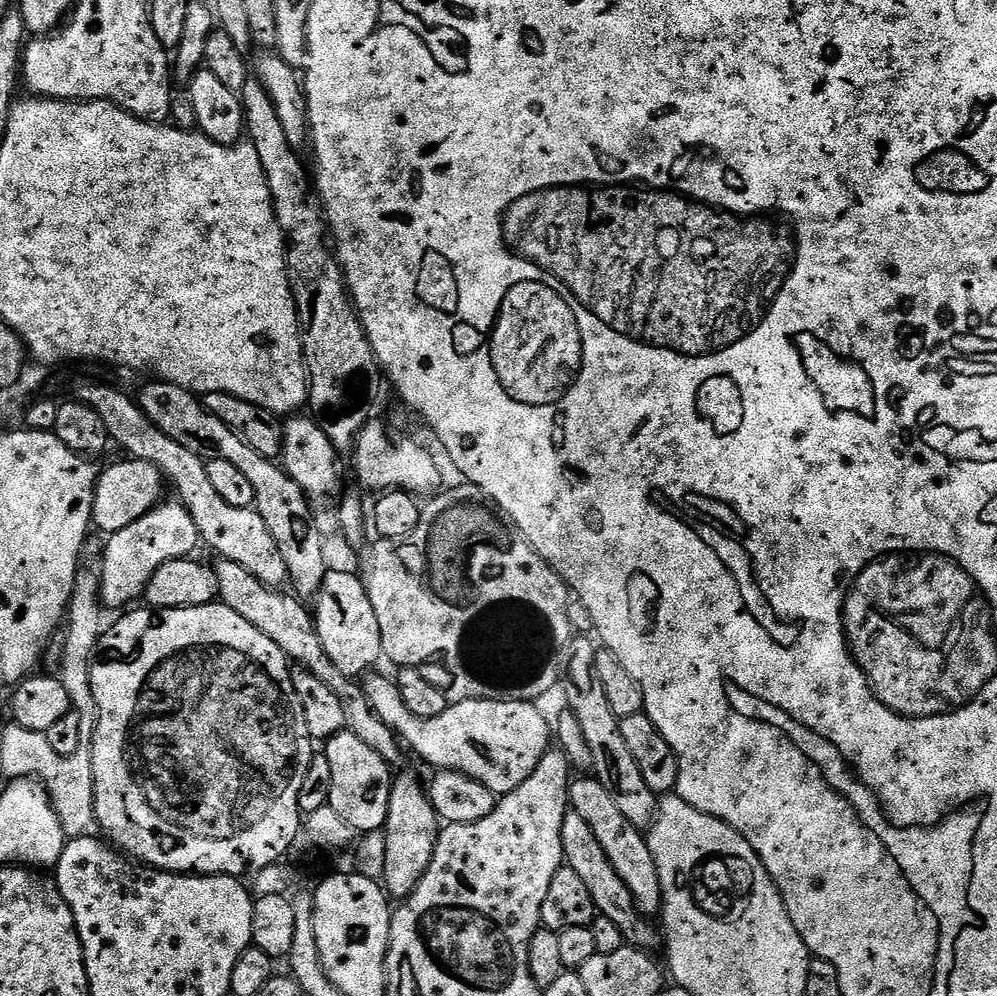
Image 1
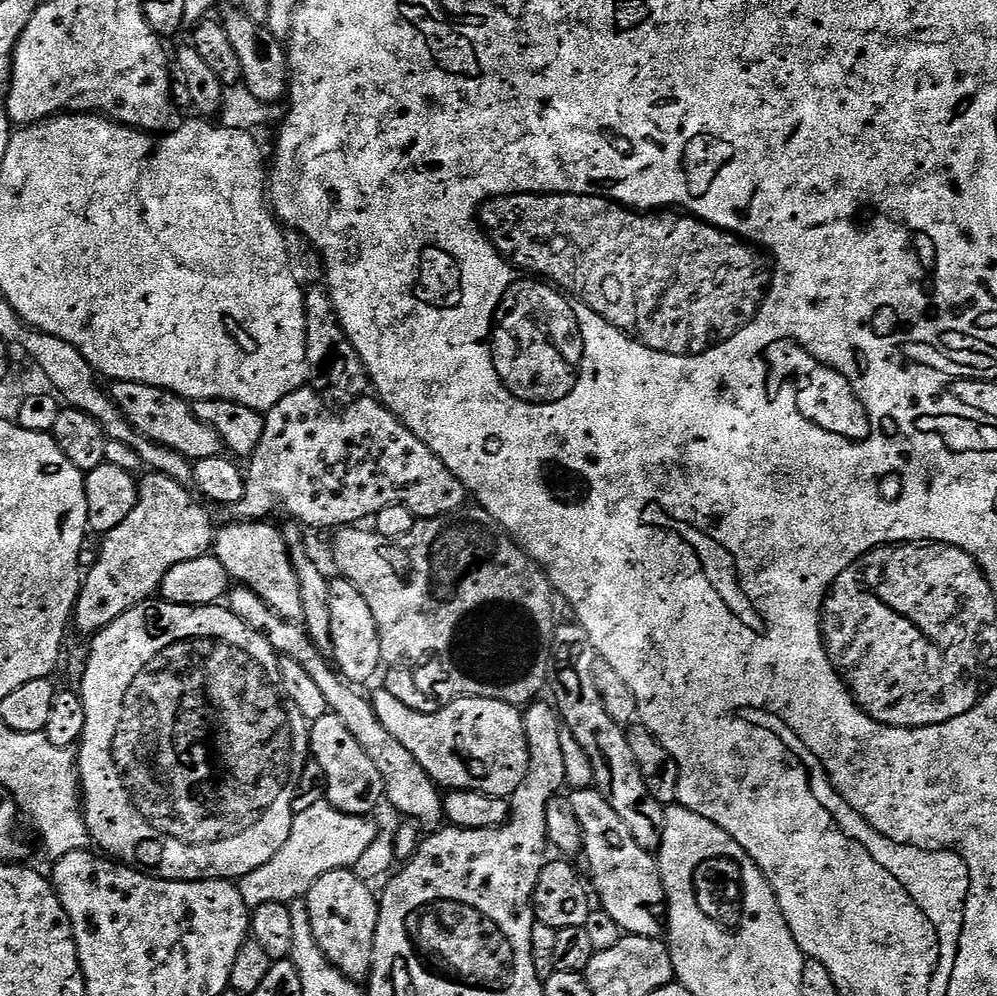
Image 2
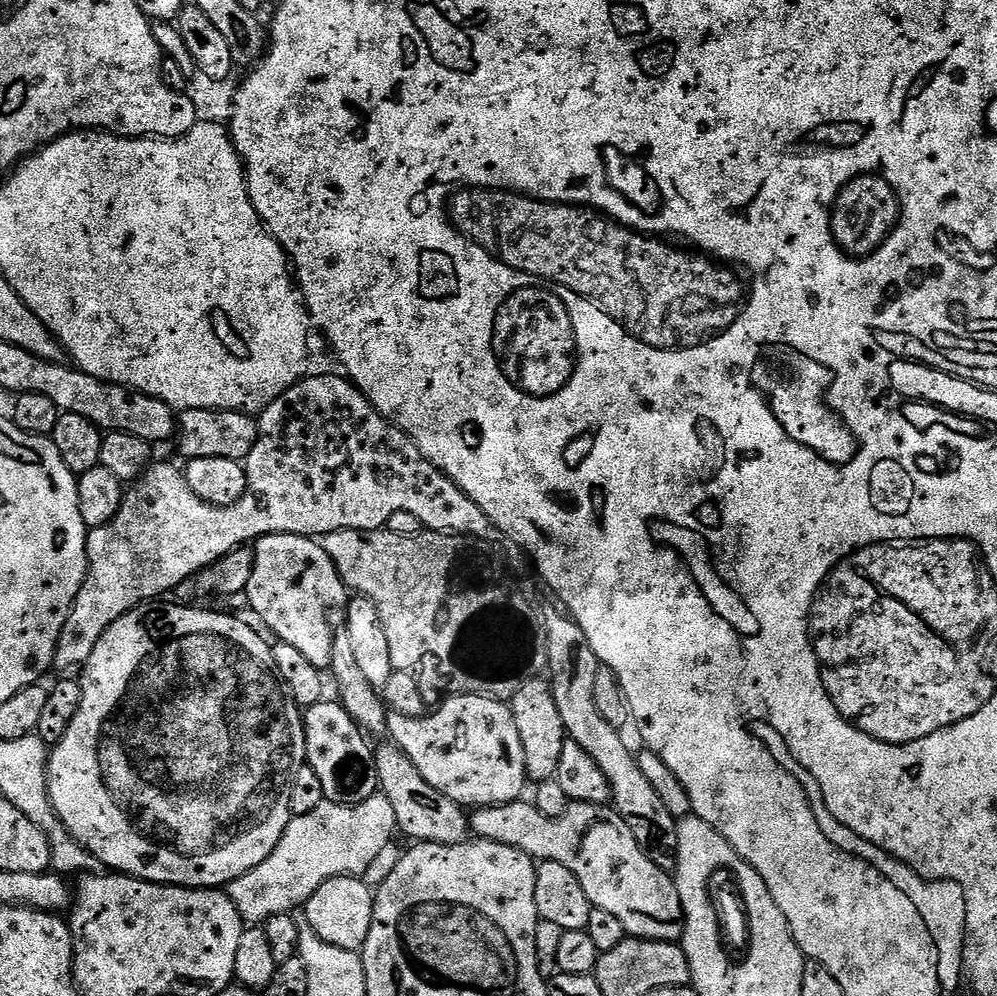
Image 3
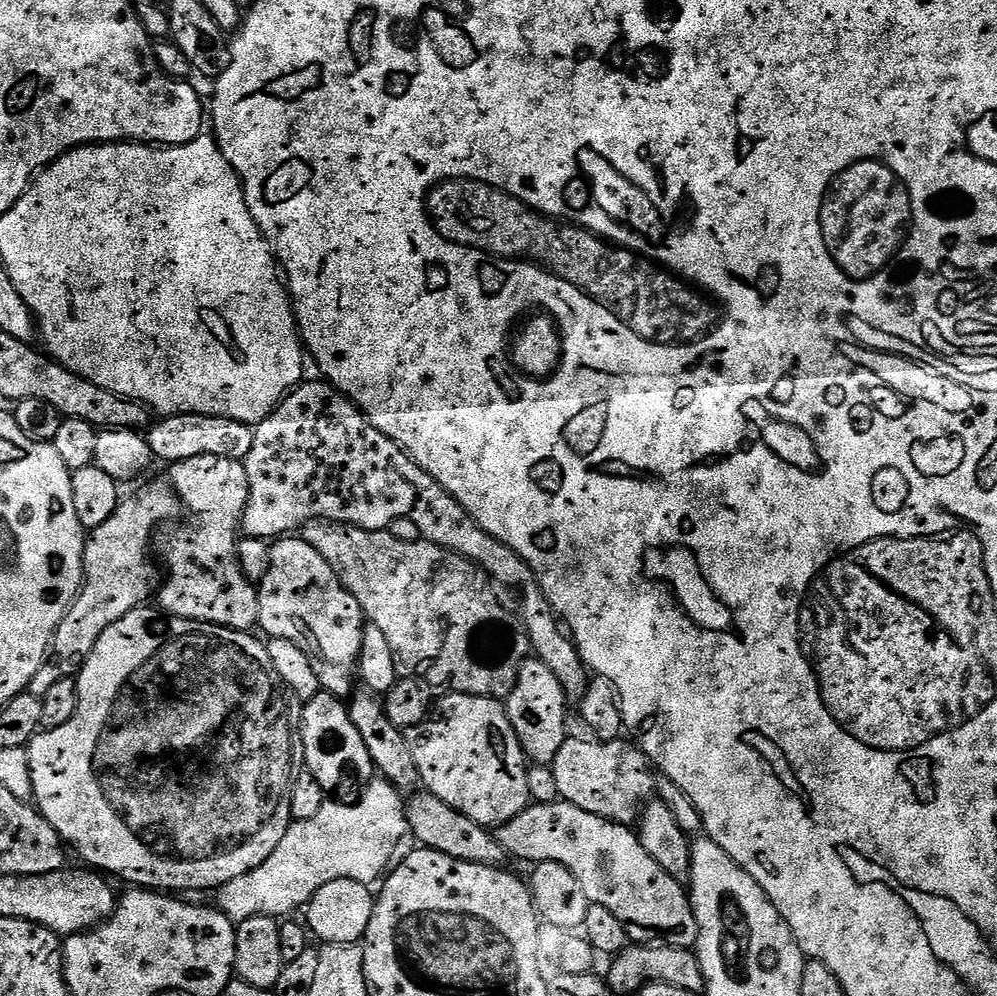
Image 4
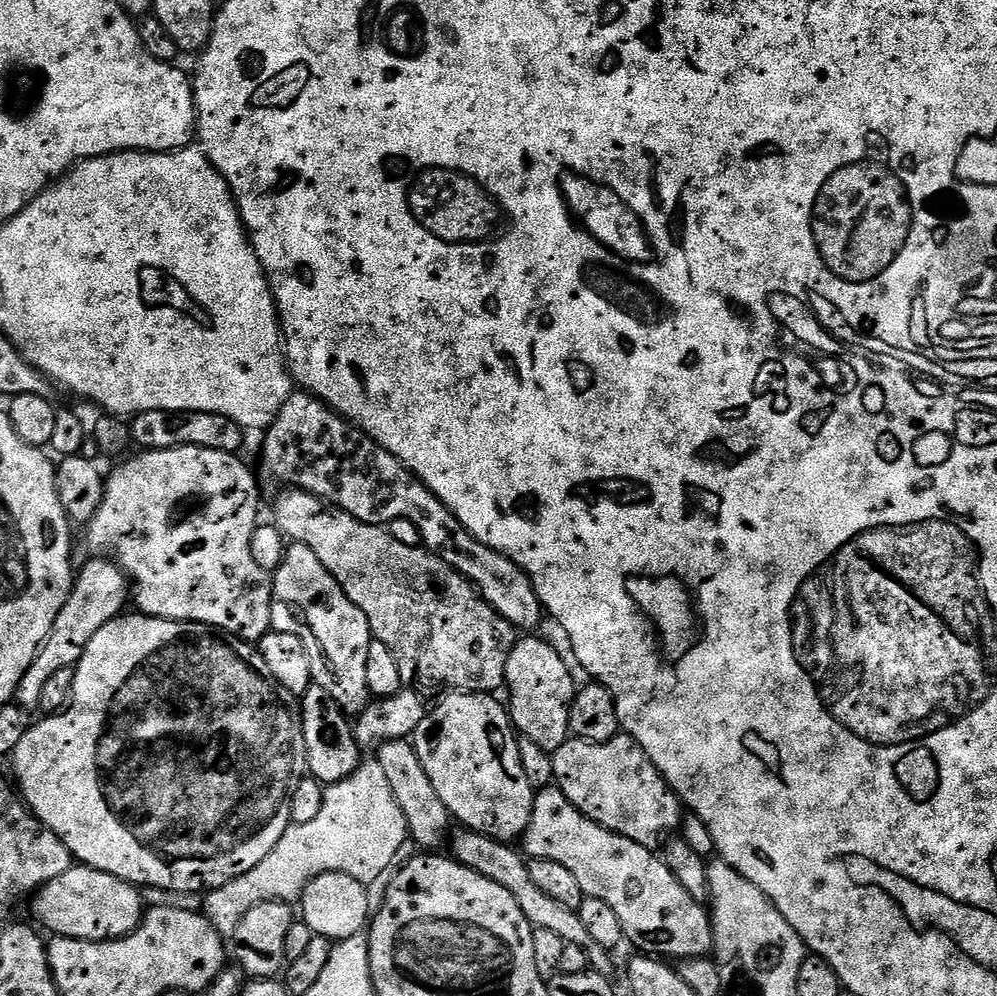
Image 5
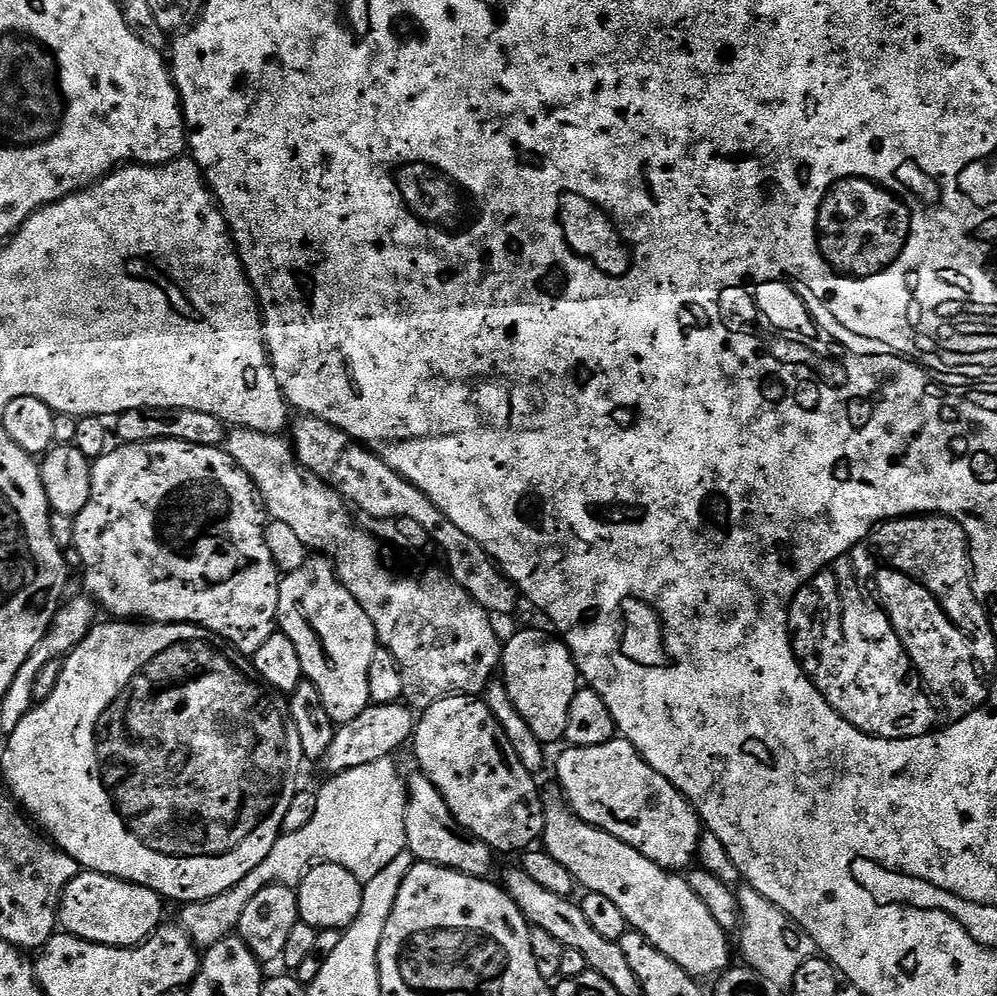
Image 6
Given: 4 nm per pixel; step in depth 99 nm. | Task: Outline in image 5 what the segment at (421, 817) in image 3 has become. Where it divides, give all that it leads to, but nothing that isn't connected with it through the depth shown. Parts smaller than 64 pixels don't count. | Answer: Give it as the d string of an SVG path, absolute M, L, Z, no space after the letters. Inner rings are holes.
M471 830L456 831L460 832L456 832L452 836L451 859L457 860L459 864L474 870L478 874L482 874L482 878L490 878L490 882L498 882L498 886L510 890L514 902L518 902L522 914L526 914L526 918L531 922L533 928L550 930L553 934L558 934L558 938L562 938L565 944L582 946L588 955L591 971L599 972L600 975L607 977L613 975L612 960L608 957L611 956L609 949L598 946L598 942L594 942L594 938L590 938L586 926L582 926L582 918L577 909L564 907L559 905L558 902L554 902L530 879L528 860L517 849L516 853L512 849L515 847L511 843L495 840L481 832Z

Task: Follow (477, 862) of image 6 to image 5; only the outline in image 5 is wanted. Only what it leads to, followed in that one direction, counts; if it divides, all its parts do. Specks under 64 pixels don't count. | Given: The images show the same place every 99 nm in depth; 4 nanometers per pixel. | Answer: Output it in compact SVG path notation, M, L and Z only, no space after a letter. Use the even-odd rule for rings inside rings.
M388 740L376 750L376 762L382 766L386 778L389 779L391 792L401 807L407 820L411 839L416 840L423 849L434 850L442 840L442 832L450 825L450 817L445 803L434 790L430 778L426 777L422 764L418 761L415 747L408 740Z

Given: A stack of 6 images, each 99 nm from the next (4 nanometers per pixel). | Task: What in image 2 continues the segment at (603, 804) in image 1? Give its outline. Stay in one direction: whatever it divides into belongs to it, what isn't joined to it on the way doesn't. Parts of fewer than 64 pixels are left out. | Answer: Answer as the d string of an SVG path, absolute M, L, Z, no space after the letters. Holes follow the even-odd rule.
M595 787L573 791L570 799L574 814L578 814L580 832L584 835L582 856L588 859L586 876L599 907L618 922L621 933L663 937L666 932L666 901L657 857L634 842L634 834L626 830L626 822L614 814L614 806L610 806Z

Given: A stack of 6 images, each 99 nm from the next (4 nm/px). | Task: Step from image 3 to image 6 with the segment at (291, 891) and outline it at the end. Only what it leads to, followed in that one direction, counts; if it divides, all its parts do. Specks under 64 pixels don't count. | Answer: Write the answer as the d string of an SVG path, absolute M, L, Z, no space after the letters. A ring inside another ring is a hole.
M389 758L370 762L370 766L358 766L354 770L346 770L342 774L325 779L325 784L318 788L316 797L318 798L318 810L314 810L314 818L310 818L307 826L302 826L302 830L297 832L284 832L274 842L270 854L238 882L238 886L230 886L222 894L214 898L206 898L202 902L190 902L179 909L180 917L178 923L184 929L185 934L191 938L192 943L201 950L212 948L218 942L222 942L227 936L233 935L237 931L242 910L246 910L246 905L250 903L250 898L258 894L271 884L285 884L288 888L296 888L303 880L309 868L314 864L337 864L350 874L354 874L362 882L367 882L374 878L374 874L382 874L398 854L406 851L406 814L408 808L408 785L405 777L400 777L400 772L396 769L395 759Z

